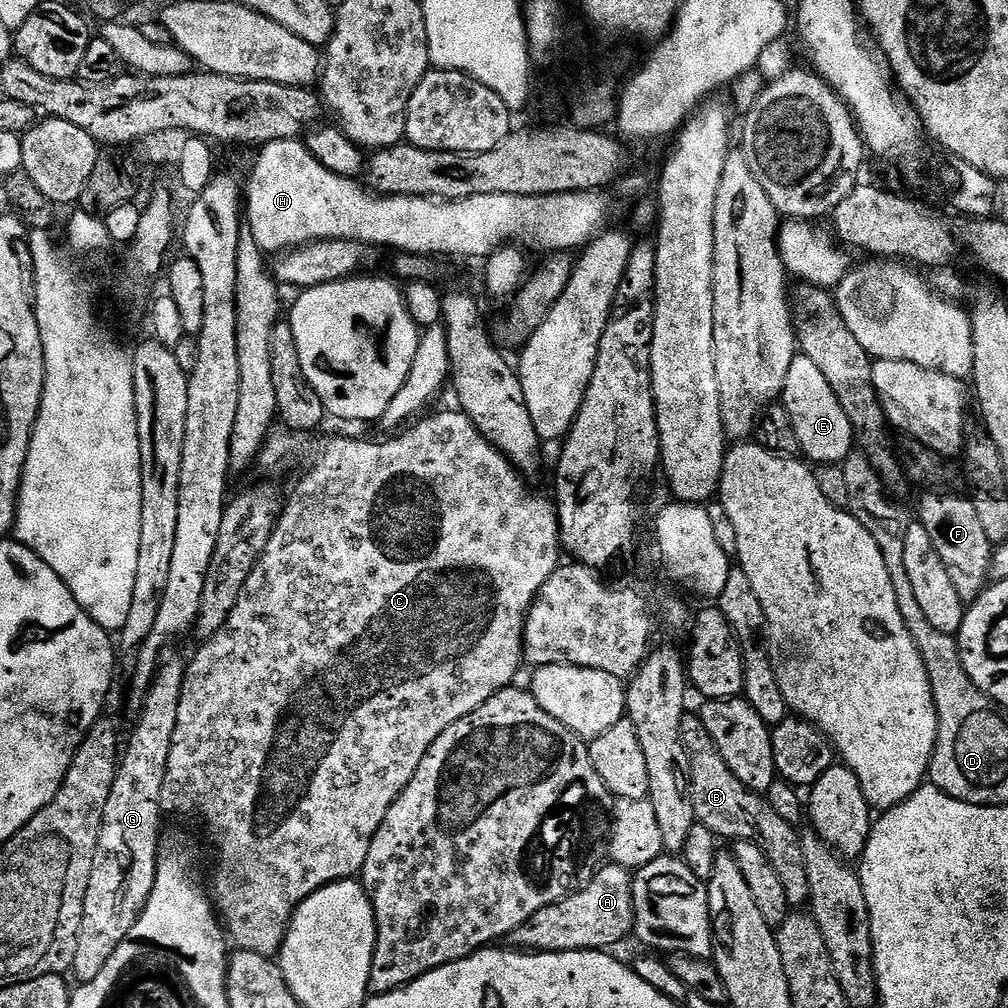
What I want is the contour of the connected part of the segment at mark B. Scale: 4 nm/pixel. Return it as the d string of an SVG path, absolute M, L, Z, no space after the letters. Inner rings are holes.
M685 714L680 733L688 759L688 789L696 823L706 826L706 830L718 838L724 839L725 836L728 842L754 842L754 846L758 846L758 850L770 858L770 866L774 866L782 886L786 886L789 909L803 909L808 904L810 878L806 878L800 832L793 824L785 822L761 793L750 791L742 786L742 782L738 782L738 778L734 778L734 770L726 766L722 754L714 746L714 738L710 738L706 726L702 726L699 715Z

